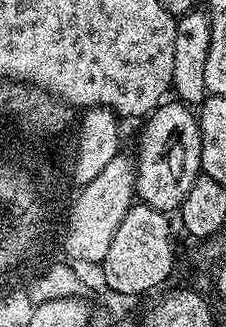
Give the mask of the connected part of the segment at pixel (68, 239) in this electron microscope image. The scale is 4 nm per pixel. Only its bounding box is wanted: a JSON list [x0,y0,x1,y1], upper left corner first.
[64,157,134,264]

